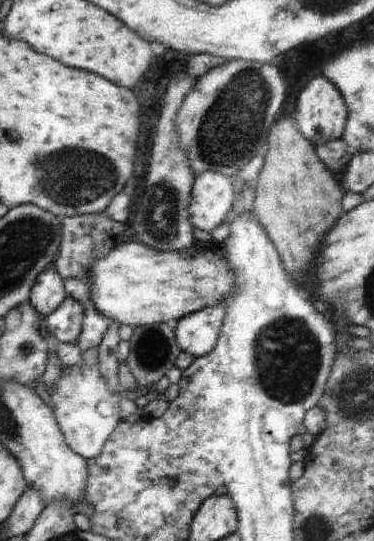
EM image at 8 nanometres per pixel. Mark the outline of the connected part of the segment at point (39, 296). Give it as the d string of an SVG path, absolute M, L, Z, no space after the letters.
M51 266L43 273L39 273L31 288L29 301L44 318L51 315L67 296L63 287L63 278L56 268Z

